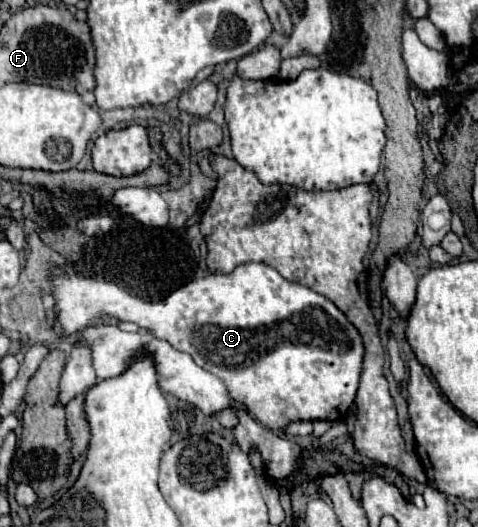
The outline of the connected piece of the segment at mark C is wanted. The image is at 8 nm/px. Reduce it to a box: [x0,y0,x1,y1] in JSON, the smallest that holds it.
[50,263,364,431]

